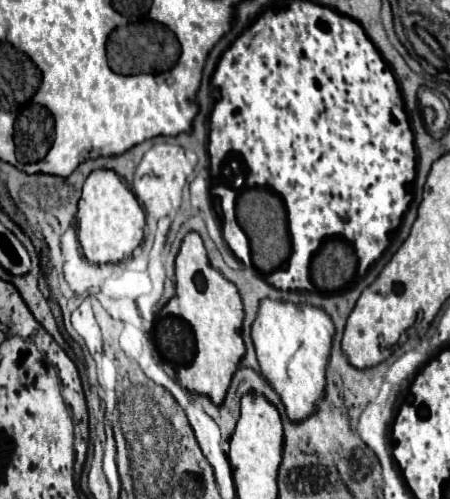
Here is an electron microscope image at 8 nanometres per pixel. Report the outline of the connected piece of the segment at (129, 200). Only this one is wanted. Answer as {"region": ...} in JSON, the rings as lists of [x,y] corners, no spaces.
{"region":[[[111,169],[91,171],[77,203],[77,237],[83,255],[91,263],[117,263],[127,259],[143,241],[143,229],[145,213],[123,179]]]}

